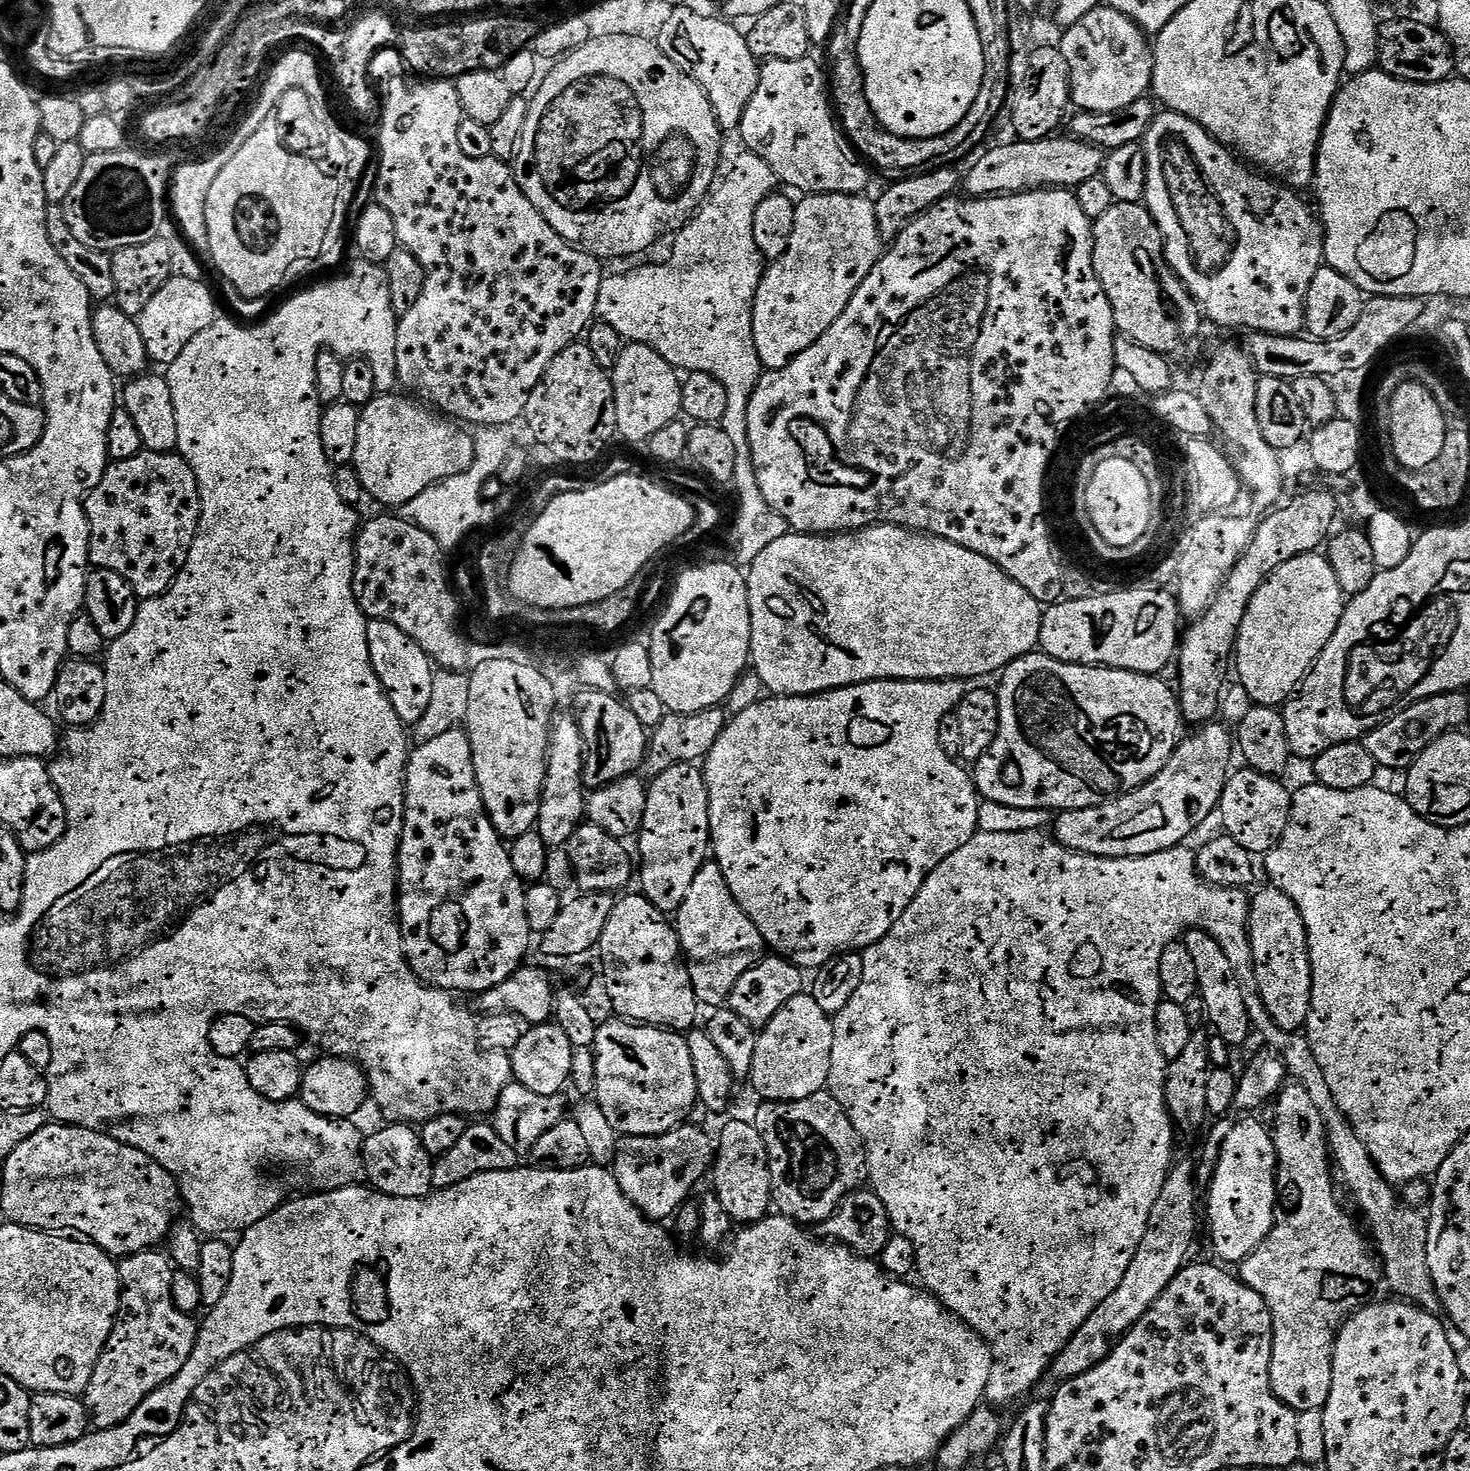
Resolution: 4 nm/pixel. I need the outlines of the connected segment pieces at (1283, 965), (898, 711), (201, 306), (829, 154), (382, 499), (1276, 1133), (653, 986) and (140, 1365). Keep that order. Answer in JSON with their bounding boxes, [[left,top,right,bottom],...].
[[1248,887,1312,1032],[703,680,982,970],[138,275,217,366],[738,58,869,196],[352,394,477,506],[1238,1082,1385,1414],[598,895,702,1034],[82,1250,198,1430]]

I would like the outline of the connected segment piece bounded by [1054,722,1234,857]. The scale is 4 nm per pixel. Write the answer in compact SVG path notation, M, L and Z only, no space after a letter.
M1220 722L1203 725L1193 731L1196 733L1192 736L1181 739L1166 766L1143 786L1092 807L1059 813L1055 817L1054 838L1072 852L1094 857L1146 857L1179 847L1219 807L1222 790L1232 768L1232 752L1234 756L1233 733L1223 726L1226 727Z

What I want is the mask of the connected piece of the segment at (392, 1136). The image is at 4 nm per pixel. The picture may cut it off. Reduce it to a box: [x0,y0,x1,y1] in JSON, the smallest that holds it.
[364,1122,434,1198]

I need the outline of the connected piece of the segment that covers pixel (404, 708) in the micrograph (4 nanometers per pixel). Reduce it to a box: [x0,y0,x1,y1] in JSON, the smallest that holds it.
[366,619,437,726]

